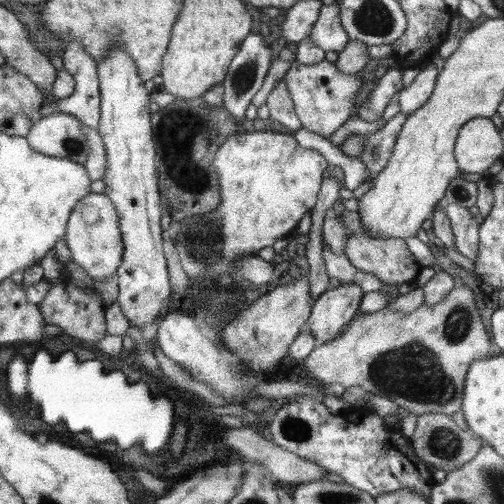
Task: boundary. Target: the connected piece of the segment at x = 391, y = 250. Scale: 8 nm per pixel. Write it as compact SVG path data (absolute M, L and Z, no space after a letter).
M362 233L349 234L346 245L344 245L344 255L358 270L374 274L385 285L414 283L422 267L412 252L408 250L405 240L402 238L376 239L368 238L366 234Z

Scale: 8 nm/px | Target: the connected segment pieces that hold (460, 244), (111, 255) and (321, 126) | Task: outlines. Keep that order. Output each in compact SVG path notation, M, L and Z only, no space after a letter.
M448 204L443 206L446 216L451 224L454 235L454 249L476 261L478 253L478 227L475 217L470 214L470 210L459 204Z
M88 193L70 213L65 236L68 248L72 253L72 261L78 264L92 280L104 282L118 270L122 263L122 234L120 234L120 218L112 202L104 193Z
M295 60L287 70L284 82L290 91L296 116L302 126L315 137L329 136L338 130L351 116L354 97L362 89L362 80L356 74L340 74L336 62L322 60L318 64L302 64Z

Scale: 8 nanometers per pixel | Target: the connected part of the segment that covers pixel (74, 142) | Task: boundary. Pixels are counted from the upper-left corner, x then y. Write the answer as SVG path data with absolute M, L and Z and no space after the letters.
M62 112L40 118L30 127L26 140L34 150L42 154L68 158L82 165L90 150L90 142L80 130L78 118Z

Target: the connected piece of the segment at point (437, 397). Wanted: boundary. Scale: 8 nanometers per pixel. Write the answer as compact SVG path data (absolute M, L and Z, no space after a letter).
M454 286L444 300L434 306L420 306L411 313L388 310L374 313L359 313L346 331L339 333L330 342L316 344L314 350L301 363L300 378L311 378L323 386L340 384L344 389L360 386L372 395L390 398L397 405L423 415L460 413L465 390L465 381L470 366L475 361L489 357L490 336L476 308L474 294L468 286Z

